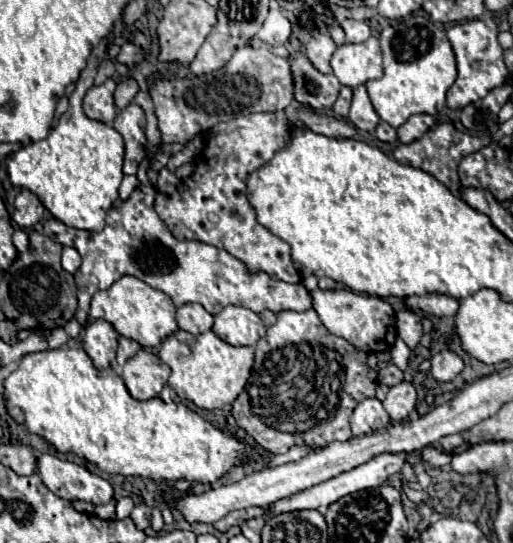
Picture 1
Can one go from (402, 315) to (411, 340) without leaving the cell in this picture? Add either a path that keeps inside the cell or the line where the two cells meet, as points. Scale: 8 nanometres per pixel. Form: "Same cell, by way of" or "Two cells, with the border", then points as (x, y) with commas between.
Same cell, by way of (411, 324)

